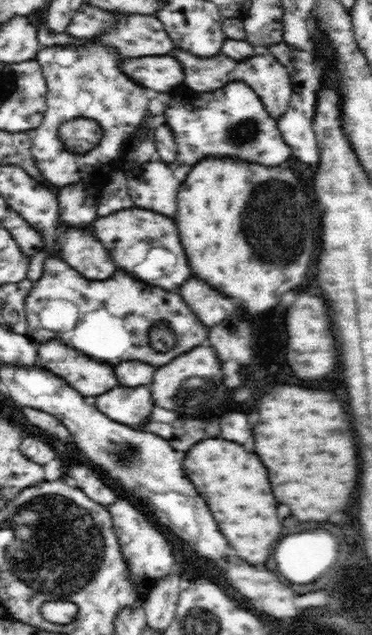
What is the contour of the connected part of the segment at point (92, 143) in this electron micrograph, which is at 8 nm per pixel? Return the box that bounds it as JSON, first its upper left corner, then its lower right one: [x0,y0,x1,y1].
[57,117,103,154]

